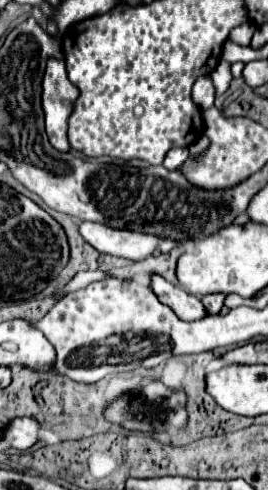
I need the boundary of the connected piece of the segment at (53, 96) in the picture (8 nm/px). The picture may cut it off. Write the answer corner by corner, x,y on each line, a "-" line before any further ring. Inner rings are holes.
49,59
43,75
43,93
41,105
45,111
45,129
49,143
57,151
69,151
71,145
67,141
67,119
73,109
73,101
79,91
67,79
65,63
59,59

